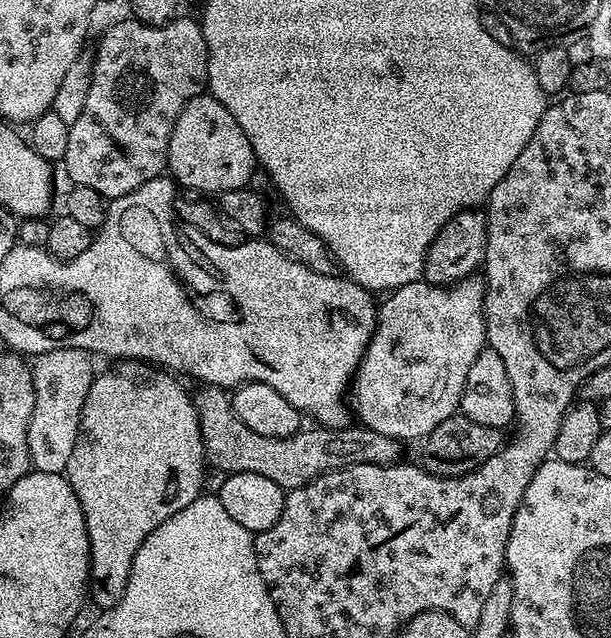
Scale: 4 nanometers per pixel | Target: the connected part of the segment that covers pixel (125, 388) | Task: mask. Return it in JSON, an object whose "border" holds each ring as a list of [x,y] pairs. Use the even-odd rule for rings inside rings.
{"border":[[[122,359],[111,365],[114,366],[104,370],[103,373],[101,370],[91,383],[86,402],[83,405],[82,418],[79,421],[78,438],[64,472],[66,482],[70,484],[72,491],[76,491],[76,499],[80,499],[80,507],[84,511],[84,523],[90,540],[88,597],[91,602],[95,601],[98,604],[99,610],[111,609],[116,603],[120,603],[120,599],[124,595],[124,587],[128,583],[128,575],[132,571],[132,559],[136,555],[136,551],[140,551],[140,543],[144,543],[144,539],[148,539],[148,535],[152,531],[156,531],[156,527],[160,527],[160,523],[164,523],[172,515],[176,515],[176,511],[184,511],[184,507],[188,507],[188,503],[192,503],[199,497],[203,492],[202,480],[208,466],[194,399],[189,392],[186,394],[185,387],[178,382],[181,380],[175,374],[144,361]]]}

